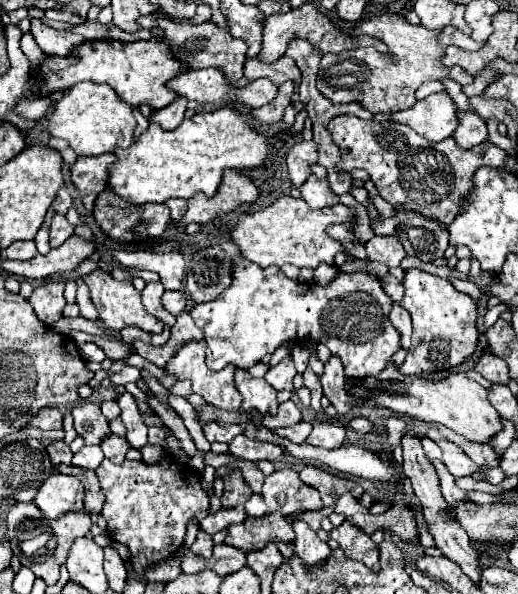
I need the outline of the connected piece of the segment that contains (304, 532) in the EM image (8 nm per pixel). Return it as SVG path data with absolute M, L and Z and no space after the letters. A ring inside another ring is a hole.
M296 521L292 525L294 533L296 533L296 539L292 543L284 543L284 541L276 541L280 553L284 557L290 557L290 555L300 555L304 559L306 565L314 565L318 561L324 561L328 555L330 555L330 547L328 543L320 541L320 537L316 535L314 529L310 529L310 525L306 521Z

